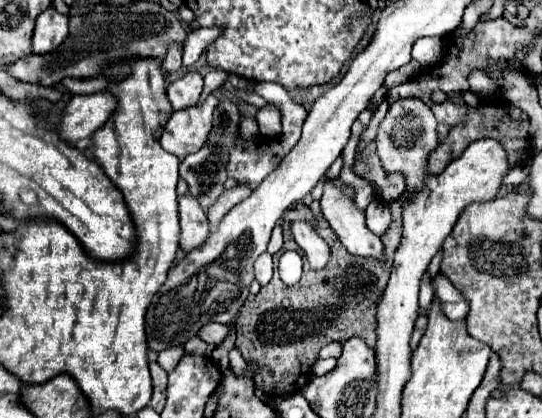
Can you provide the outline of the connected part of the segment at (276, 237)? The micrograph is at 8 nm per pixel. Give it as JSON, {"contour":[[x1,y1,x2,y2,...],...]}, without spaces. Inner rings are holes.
{"contour":[[276,225,274,231,272,231,272,237,270,237,270,243,268,243,268,253,278,253,282,249,282,227]]}

